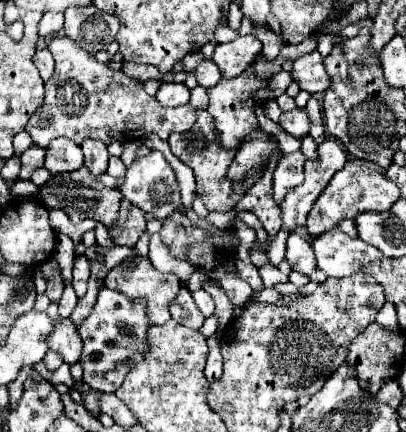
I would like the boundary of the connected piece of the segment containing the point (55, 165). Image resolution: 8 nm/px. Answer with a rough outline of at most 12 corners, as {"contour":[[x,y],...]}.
{"contour":[[52,139],[44,167],[50,173],[76,171],[84,165],[80,145]]}

